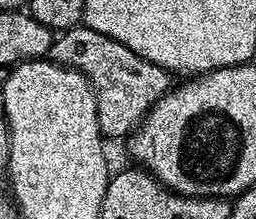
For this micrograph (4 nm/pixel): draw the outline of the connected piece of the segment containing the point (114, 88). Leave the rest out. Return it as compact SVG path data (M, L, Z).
M84 24L73 26L60 36L54 37L48 52L52 61L79 70L97 91L97 111L102 135L109 138L128 139L140 127L145 113L171 88L170 71L152 66L131 48L119 44L119 40L103 36Z

